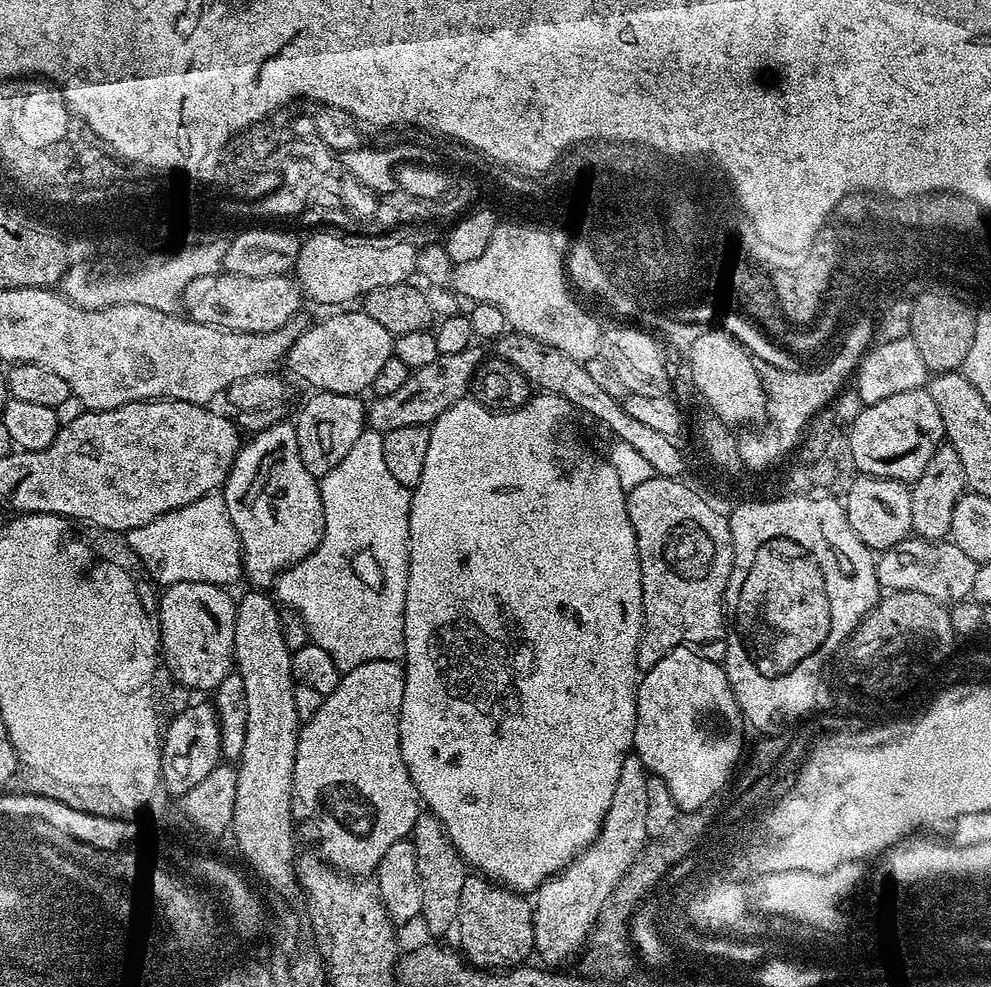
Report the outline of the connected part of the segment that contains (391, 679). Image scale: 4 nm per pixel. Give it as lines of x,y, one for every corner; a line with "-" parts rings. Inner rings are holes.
375,660
366,662
357,668
351,668
349,672
341,675
338,686
329,696
325,696
318,714
314,718
303,721
300,737
298,738
298,750
294,758
294,778
292,779
293,797
312,796
312,825
305,830
304,836
312,840
311,850
317,857
340,873
351,877
364,878
375,873
376,867
386,854
386,850
393,846
396,840
407,840
412,835
414,822
422,811
422,801
410,774
406,770
406,762
402,762
402,750
400,749
400,711
402,710
402,690
404,689
404,665
400,660

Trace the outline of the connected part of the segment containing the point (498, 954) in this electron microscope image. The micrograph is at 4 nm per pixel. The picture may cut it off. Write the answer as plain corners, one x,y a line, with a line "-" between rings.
468,874
464,880
454,918
454,935
461,957
481,970
506,970
520,963
520,938
514,922
516,896
511,889
499,888
487,877

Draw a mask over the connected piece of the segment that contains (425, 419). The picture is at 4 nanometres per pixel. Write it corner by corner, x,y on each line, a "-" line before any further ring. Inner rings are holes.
479,345
453,354
438,354
434,361
409,373
405,385
393,394
373,397
366,406
365,421
373,432
389,432
403,426
431,425
441,414
465,399
484,354

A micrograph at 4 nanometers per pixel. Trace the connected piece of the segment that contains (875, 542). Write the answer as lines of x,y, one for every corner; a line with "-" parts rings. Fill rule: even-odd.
860,474
848,488
842,503
848,512
854,534
858,534
858,538
862,538
864,545
871,548
873,553
879,554
913,535
910,518
911,497
912,493
905,481

